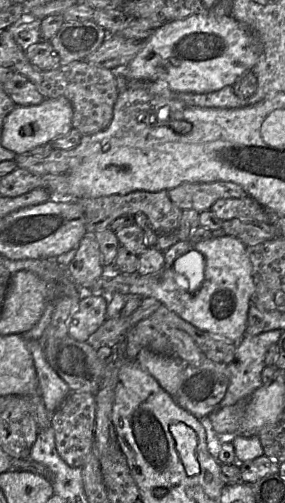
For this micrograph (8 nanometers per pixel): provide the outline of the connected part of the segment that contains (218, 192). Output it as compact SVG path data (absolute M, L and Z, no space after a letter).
M215 181L207 183L183 183L167 191L170 200L181 210L198 212L210 210L218 199L243 198L249 196L237 183Z

